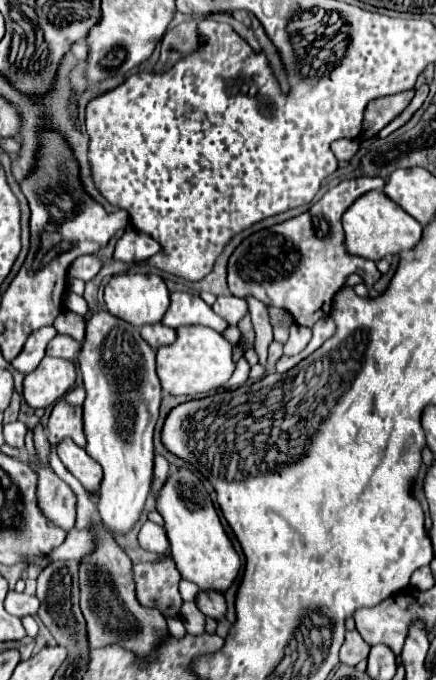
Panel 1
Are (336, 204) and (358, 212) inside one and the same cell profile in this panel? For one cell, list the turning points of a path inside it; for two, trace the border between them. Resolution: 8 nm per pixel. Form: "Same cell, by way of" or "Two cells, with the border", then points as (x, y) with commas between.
Two cells, with the border (376, 262), (351, 255), (347, 251), (342, 216), (361, 195), (369, 191), (383, 190)

